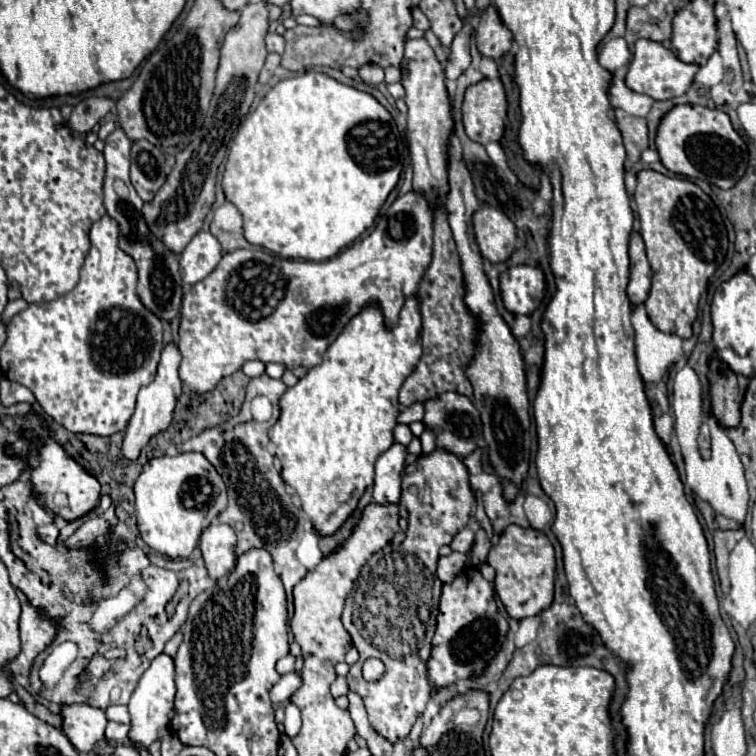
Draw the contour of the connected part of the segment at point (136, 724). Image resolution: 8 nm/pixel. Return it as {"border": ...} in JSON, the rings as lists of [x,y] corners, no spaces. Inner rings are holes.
{"border":[[[161,652],[151,666],[143,672],[139,678],[139,684],[129,700],[129,714],[131,714],[131,732],[129,738],[143,748],[149,748],[151,742],[157,738],[163,738],[169,734],[169,712],[173,710],[173,698],[175,698],[175,664],[173,658],[165,652]]]}

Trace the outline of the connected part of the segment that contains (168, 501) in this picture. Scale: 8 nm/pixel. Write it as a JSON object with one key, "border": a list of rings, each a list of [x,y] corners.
{"border":[[[199,452],[151,458],[135,482],[135,516],[143,542],[169,558],[187,558],[201,532],[227,508],[227,492],[213,464]]]}

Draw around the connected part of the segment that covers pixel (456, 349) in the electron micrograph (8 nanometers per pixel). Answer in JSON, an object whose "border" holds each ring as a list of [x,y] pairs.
{"border":[[[437,198],[433,202],[433,212],[435,212],[433,262],[419,284],[421,320],[423,320],[421,322],[423,324],[421,326],[423,356],[399,390],[399,402],[403,406],[425,402],[427,398],[435,398],[447,390],[459,392],[467,398],[473,396],[473,388],[465,376],[465,366],[469,364],[473,356],[473,346],[477,338],[477,322],[463,302],[465,288],[463,288],[461,260],[455,248],[455,240],[451,236],[451,228],[447,224],[447,210],[443,206],[443,198]]]}

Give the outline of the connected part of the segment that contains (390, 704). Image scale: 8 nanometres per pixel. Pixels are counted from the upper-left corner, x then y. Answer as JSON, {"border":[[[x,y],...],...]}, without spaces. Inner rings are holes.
{"border":[[[443,448],[421,454],[416,463],[406,466],[402,480],[401,506],[409,510],[409,528],[401,544],[401,552],[405,554],[369,558],[345,602],[343,626],[359,650],[359,660],[351,666],[347,682],[349,688],[361,696],[371,726],[391,742],[409,734],[431,698],[425,668],[431,656],[435,612],[443,586],[435,574],[439,548],[449,544],[453,536],[467,526],[473,504],[475,496],[469,484],[469,472],[459,456]],[[423,484],[429,484],[433,490],[431,504],[421,504]],[[409,556],[415,558],[415,564],[407,564]],[[371,656],[383,660],[387,666],[379,682],[365,682],[361,676],[361,664]]]}

